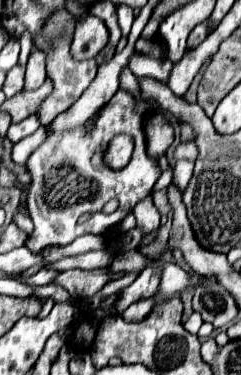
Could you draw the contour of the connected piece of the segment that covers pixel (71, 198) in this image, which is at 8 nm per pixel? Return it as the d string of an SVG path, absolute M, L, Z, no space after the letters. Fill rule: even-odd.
M119 90L109 104L97 114L97 120L85 128L73 128L63 132L49 132L37 150L27 158L25 166L31 174L27 208L33 220L33 232L29 234L25 246L33 254L41 254L45 248L67 246L77 236L97 234L105 236L117 228L123 218L133 210L133 206L151 194L155 182L161 176L161 168L155 158L145 152L145 130L143 124L147 116L157 110L157 102L145 96L133 96L127 90ZM115 134L131 134L135 140L135 152L127 168L113 172L105 168L101 156ZM117 200L117 210L107 212L105 206Z

